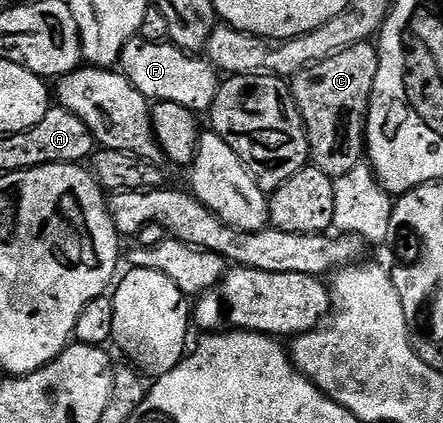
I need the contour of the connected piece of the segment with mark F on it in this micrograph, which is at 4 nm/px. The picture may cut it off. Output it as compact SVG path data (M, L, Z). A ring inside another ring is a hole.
M140 34L134 36L127 46L123 46L119 71L150 102L176 102L178 106L187 106L187 110L198 114L208 113L215 102L219 76L213 65L208 59L187 53L168 42L147 42Z

